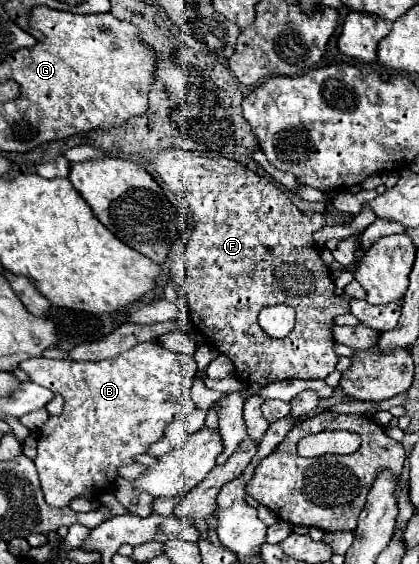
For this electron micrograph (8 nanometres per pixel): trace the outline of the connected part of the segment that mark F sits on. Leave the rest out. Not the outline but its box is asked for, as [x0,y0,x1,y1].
[166,153,350,385]

